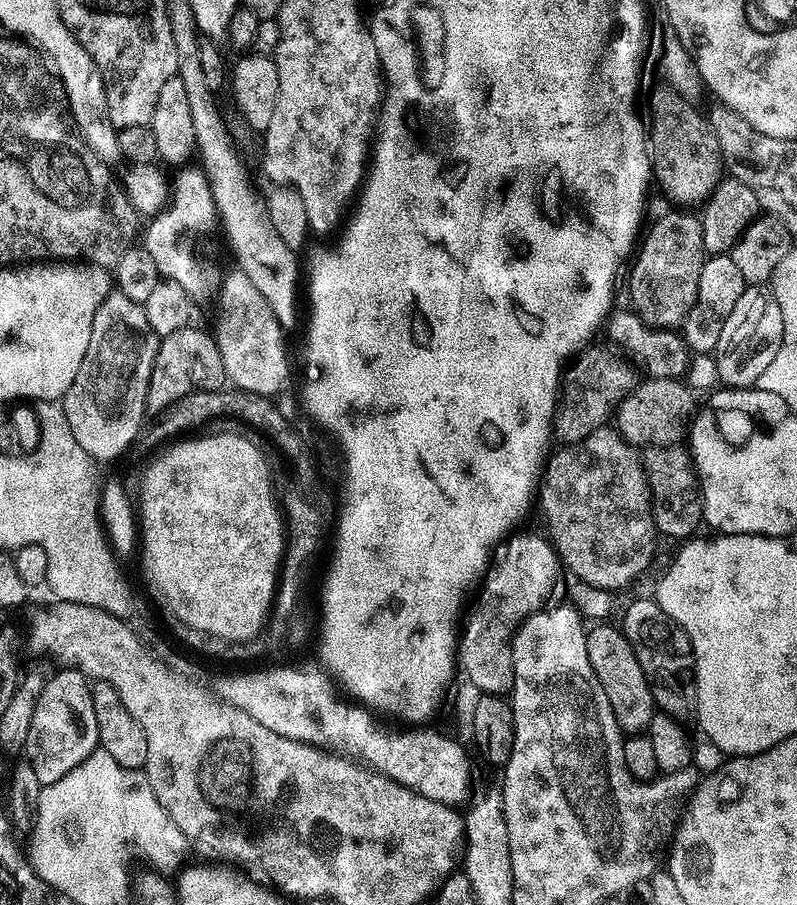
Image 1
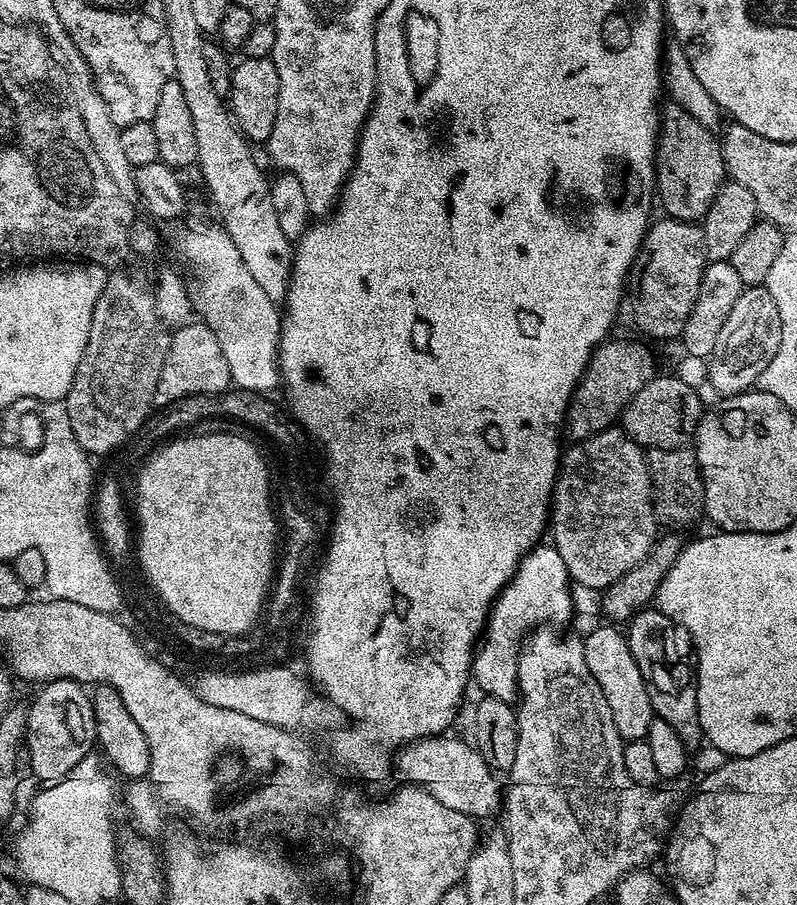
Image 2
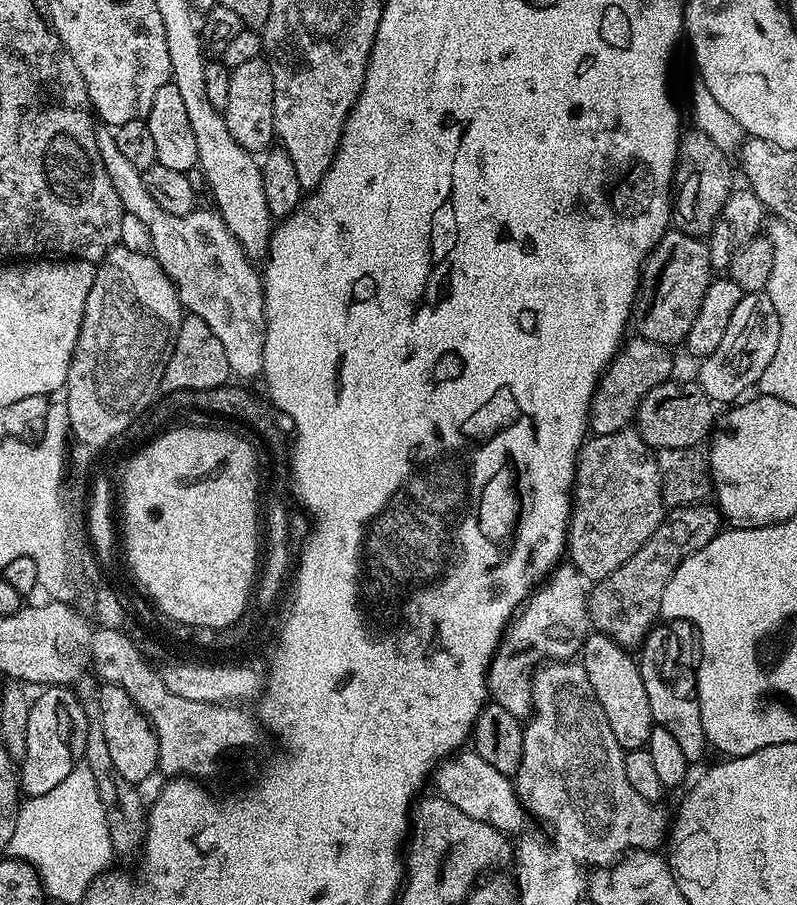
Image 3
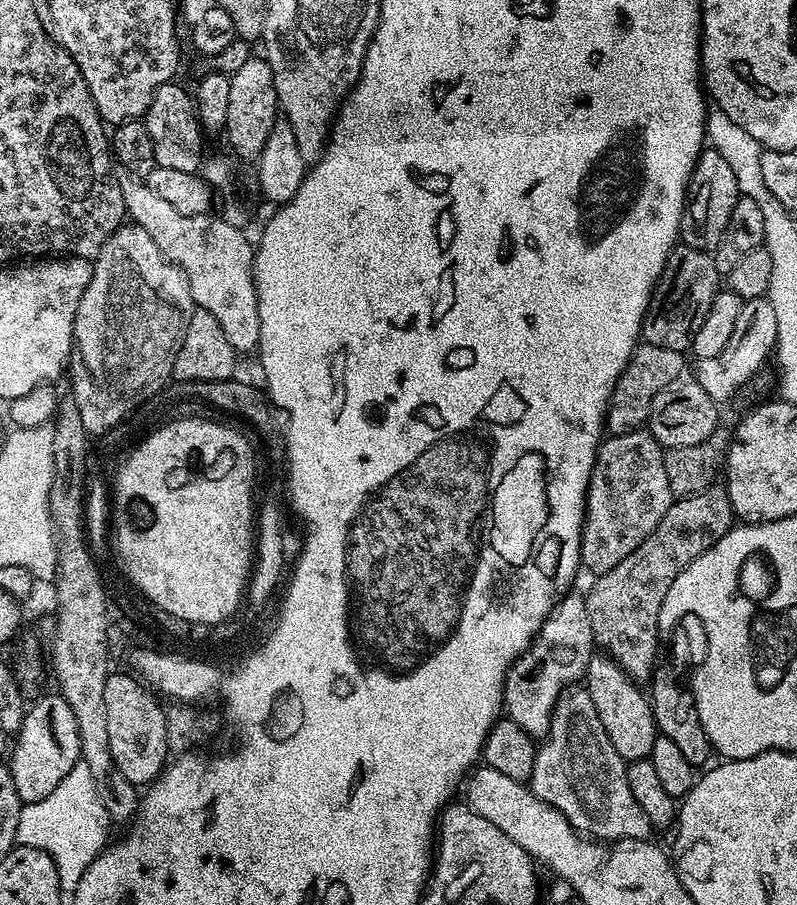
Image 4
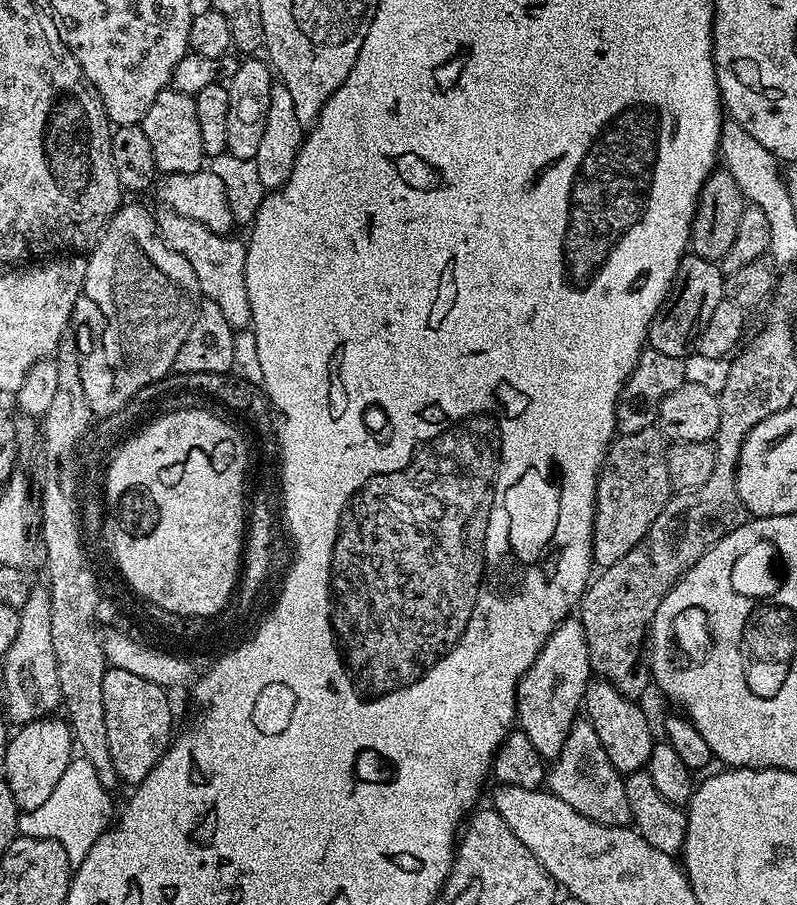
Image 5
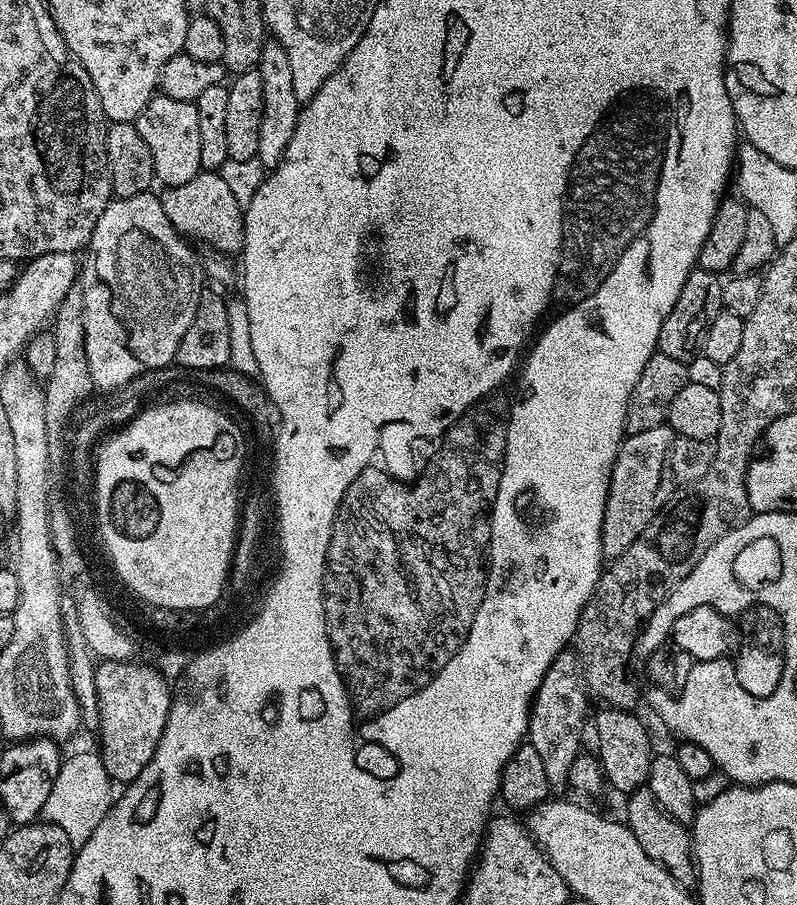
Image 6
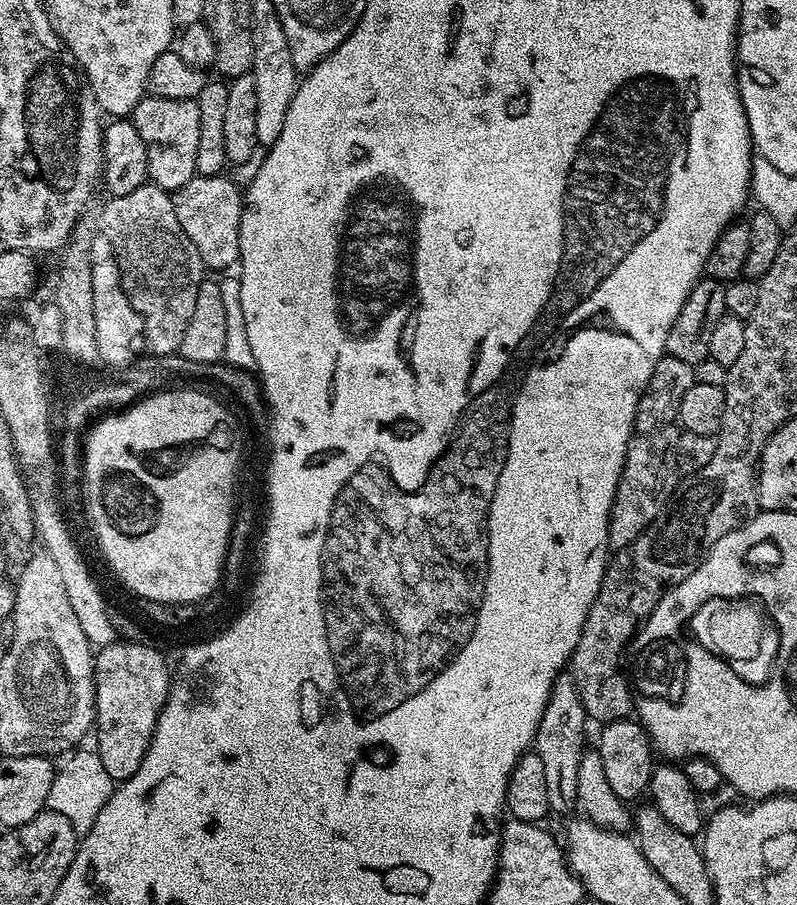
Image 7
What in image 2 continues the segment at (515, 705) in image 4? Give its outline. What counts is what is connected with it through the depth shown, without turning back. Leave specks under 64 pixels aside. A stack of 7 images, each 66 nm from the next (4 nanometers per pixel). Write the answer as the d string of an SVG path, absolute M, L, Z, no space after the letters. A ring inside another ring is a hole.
M538 546L525 556L516 569L515 576L509 581L509 593L520 596L518 621L515 624L506 624L503 628L489 627L483 633L482 643L472 657L470 676L484 696L515 701L518 696L518 662L522 651L520 641L524 635L536 627L538 622L544 623L544 626L556 626L552 624L564 624L568 619L573 619L572 589L566 562L562 562L555 546L544 547Z

